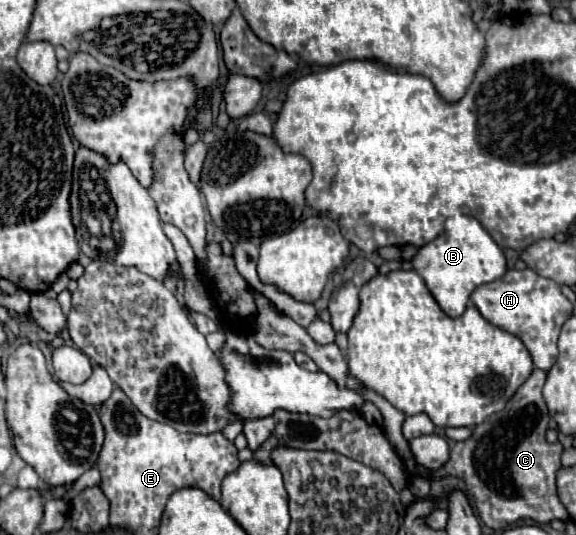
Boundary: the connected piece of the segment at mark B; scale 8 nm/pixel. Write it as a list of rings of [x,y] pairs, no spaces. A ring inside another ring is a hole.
[[[464,215],[450,217],[446,221],[446,231],[428,245],[420,247],[412,257],[412,265],[416,273],[422,275],[426,287],[448,317],[460,317],[464,313],[470,295],[478,285],[500,279],[506,273],[506,257],[502,249],[474,217]]]

